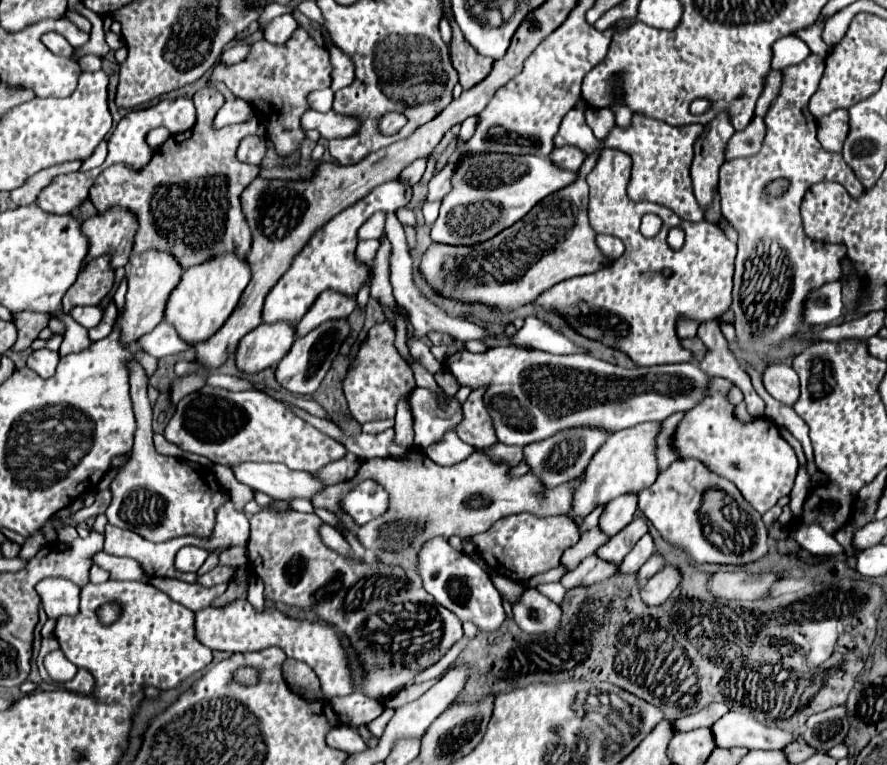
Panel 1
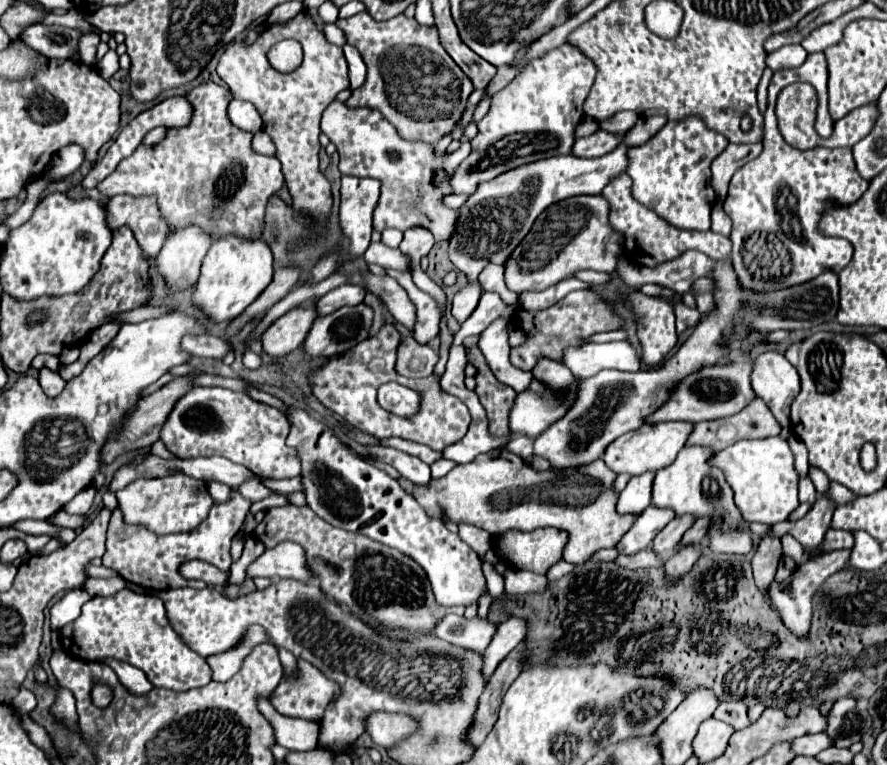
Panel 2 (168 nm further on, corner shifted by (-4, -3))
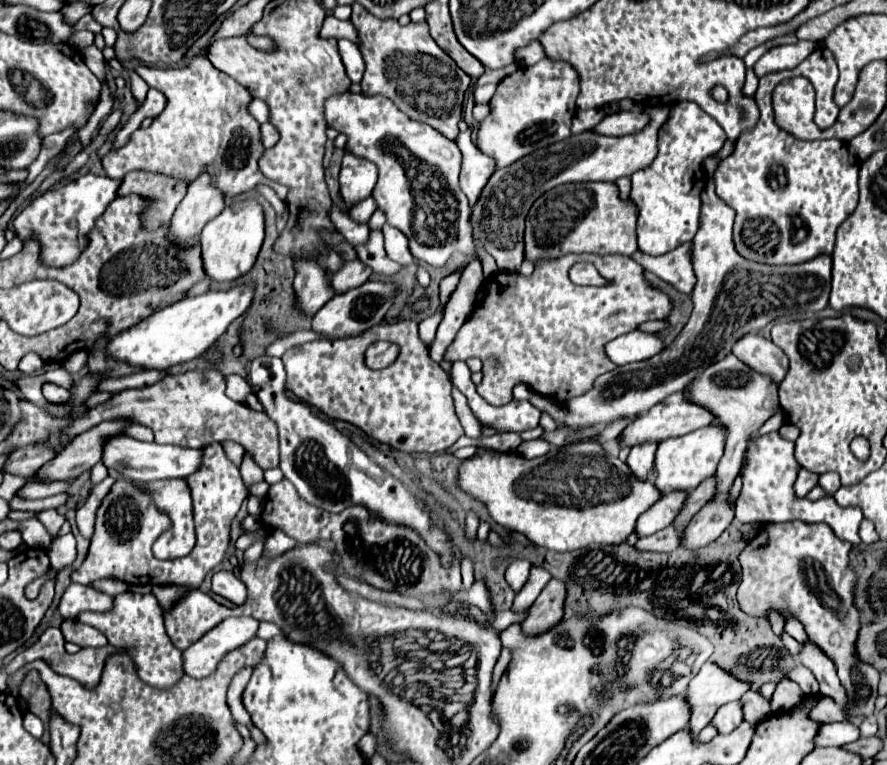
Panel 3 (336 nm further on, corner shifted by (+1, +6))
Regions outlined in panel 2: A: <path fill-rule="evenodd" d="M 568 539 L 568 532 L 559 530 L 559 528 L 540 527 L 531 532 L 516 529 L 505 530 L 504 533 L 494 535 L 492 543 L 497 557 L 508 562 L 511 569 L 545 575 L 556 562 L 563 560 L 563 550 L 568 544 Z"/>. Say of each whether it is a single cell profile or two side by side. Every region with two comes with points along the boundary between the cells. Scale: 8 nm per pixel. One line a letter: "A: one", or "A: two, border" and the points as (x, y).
A: one

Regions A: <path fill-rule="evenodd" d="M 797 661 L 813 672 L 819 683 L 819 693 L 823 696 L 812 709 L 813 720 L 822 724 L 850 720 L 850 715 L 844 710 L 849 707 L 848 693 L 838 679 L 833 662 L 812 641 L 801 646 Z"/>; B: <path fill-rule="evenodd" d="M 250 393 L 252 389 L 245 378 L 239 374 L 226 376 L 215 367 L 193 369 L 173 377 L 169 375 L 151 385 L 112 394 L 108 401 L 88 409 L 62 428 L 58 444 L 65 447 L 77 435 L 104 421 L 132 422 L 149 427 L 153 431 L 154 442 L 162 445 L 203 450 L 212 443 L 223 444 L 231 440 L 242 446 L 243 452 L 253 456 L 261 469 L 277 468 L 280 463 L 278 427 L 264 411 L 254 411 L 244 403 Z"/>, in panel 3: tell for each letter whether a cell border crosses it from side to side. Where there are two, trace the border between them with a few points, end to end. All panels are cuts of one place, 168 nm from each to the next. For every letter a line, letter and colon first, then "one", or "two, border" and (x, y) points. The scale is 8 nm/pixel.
A: two, border (823, 697), (828, 696), (843, 709)
B: two, border (226, 376), (224, 392), (231, 399), (236, 399), (243, 403)

